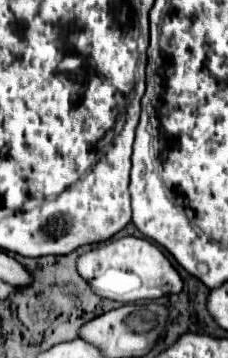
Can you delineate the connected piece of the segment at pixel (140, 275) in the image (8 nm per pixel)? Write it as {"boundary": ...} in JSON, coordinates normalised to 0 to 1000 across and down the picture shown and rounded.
{"boundary":[[[522,665],[452,682],[425,698],[373,704],[338,726],[346,765],[390,788],[408,816],[443,832],[513,844],[601,844],[601,838],[680,838],[741,821],[785,821],[803,810],[803,782],[750,726],[645,665]]]}

